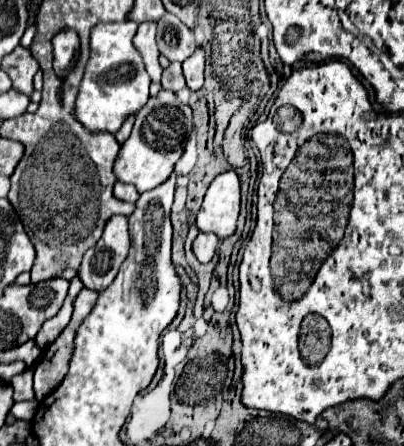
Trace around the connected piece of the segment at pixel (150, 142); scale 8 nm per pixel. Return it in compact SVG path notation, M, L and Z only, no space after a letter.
M161 89L155 97L149 97L149 101L135 115L135 125L129 139L121 145L113 169L117 179L135 185L139 193L155 189L161 183L165 183L165 179L169 179L175 163L179 161L185 149L191 129L193 129L191 109L189 105L183 105L173 91Z

